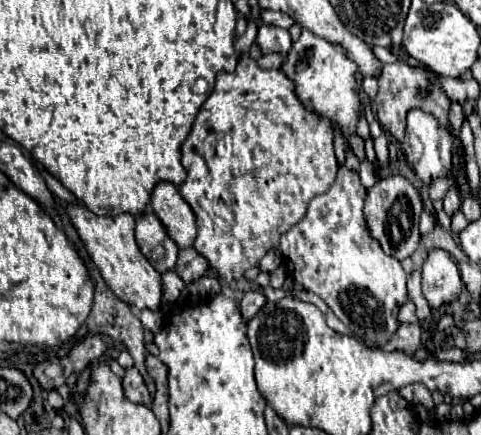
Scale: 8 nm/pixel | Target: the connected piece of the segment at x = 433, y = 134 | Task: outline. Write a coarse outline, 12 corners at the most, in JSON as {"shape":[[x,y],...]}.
{"shape":[[421,109],[407,113],[407,131],[423,143],[413,165],[429,185],[453,177],[453,133]]}

